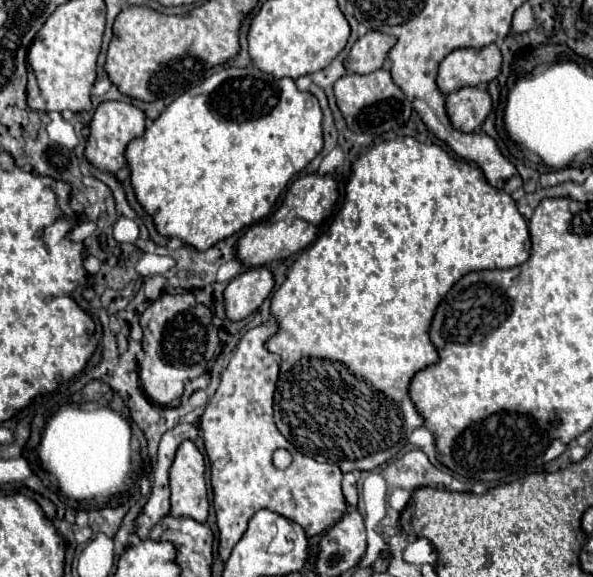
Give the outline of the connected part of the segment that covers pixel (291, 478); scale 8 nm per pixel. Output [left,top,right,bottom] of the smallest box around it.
[199,323,345,561]

